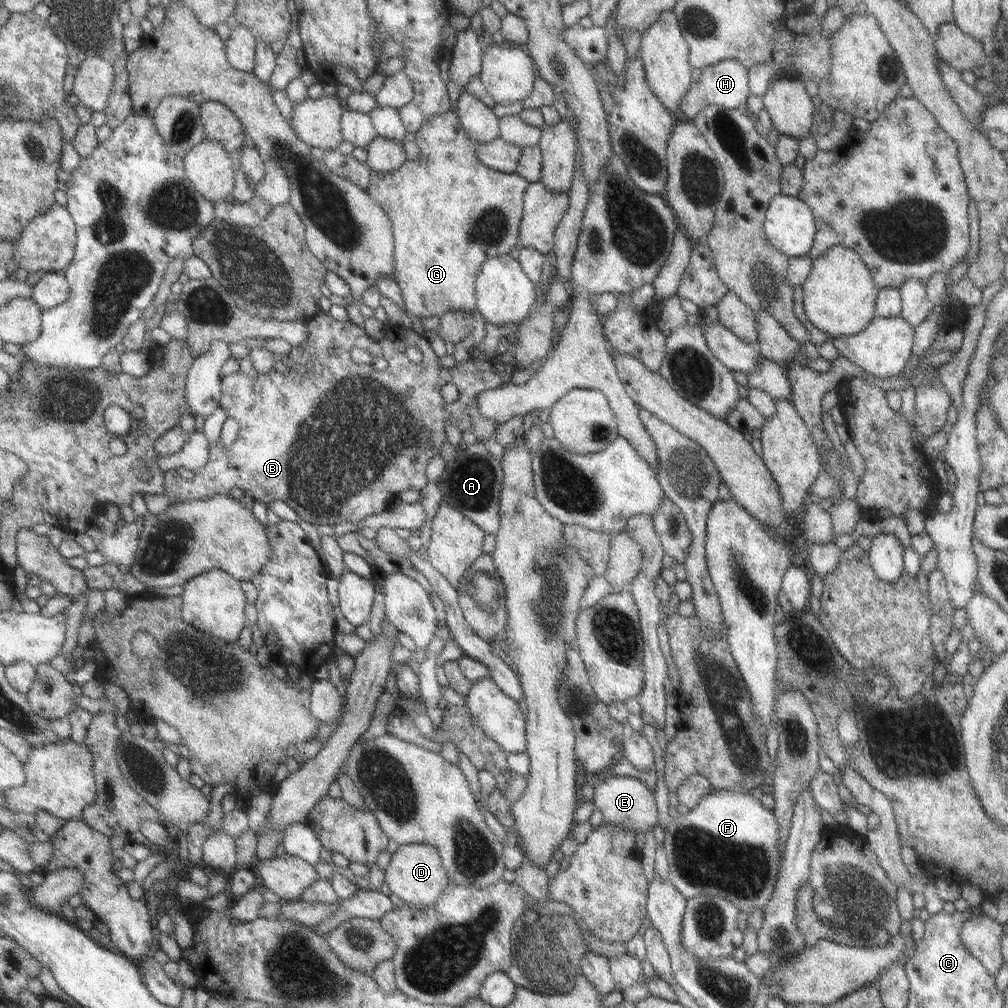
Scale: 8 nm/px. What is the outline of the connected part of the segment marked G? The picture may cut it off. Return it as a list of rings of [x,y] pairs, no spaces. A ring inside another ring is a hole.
[[[455,111],[435,115],[426,120],[423,127],[415,134],[415,142],[420,149],[420,156],[415,160],[408,160],[399,170],[377,174],[372,172],[371,184],[368,188],[369,194],[377,201],[382,209],[389,214],[392,220],[393,232],[396,240],[395,250],[395,278],[399,283],[403,298],[405,298],[405,312],[408,316],[417,316],[421,320],[433,316],[441,316],[447,311],[465,311],[470,313],[476,306],[476,276],[480,271],[481,263],[485,259],[509,254],[511,248],[517,247],[517,232],[522,214],[522,198],[524,190],[529,186],[529,181],[513,173],[497,172],[495,169],[485,167],[481,160],[475,155],[476,142],[465,132],[460,122],[460,117]]]

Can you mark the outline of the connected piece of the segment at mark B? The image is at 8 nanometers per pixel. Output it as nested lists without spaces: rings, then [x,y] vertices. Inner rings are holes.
[[[324,312],[317,314],[314,318],[307,320],[307,327],[309,332],[308,346],[304,349],[295,347],[295,350],[291,353],[290,361],[293,363],[299,363],[305,365],[307,362],[312,361],[313,369],[307,374],[299,374],[294,370],[290,370],[288,374],[279,374],[275,371],[267,374],[258,373],[257,376],[247,376],[245,372],[235,372],[227,376],[222,381],[222,398],[220,401],[220,408],[225,410],[225,413],[229,418],[233,418],[239,424],[238,437],[236,441],[229,447],[224,446],[223,443],[211,443],[211,454],[209,460],[205,464],[204,468],[194,472],[192,481],[179,480],[179,478],[173,474],[166,476],[165,482],[165,496],[170,497],[171,503],[187,502],[187,500],[207,500],[207,498],[213,498],[213,496],[231,496],[231,490],[237,487],[247,495],[251,496],[253,500],[257,502],[263,502],[268,505],[273,500],[281,500],[289,507],[295,510],[296,514],[309,522],[311,525],[316,526],[318,524],[330,524],[335,526],[342,521],[349,522],[361,522],[361,520],[367,519],[367,516],[373,516],[379,514],[385,510],[388,510],[393,498],[399,496],[401,493],[415,489],[420,492],[425,486],[427,486],[427,464],[431,458],[435,458],[437,454],[442,453],[441,444],[447,441],[447,434],[445,434],[445,424],[451,424],[460,429],[461,432],[469,430],[471,434],[474,434],[477,442],[484,442],[487,439],[493,439],[496,436],[496,427],[493,420],[485,420],[480,416],[477,411],[475,400],[476,395],[484,392],[485,390],[492,390],[502,386],[502,380],[494,373],[494,369],[488,361],[479,361],[471,357],[467,361],[455,363],[453,365],[440,364],[439,358],[429,345],[429,340],[425,340],[422,336],[417,335],[417,332],[407,330],[409,332],[393,332],[391,336],[391,330],[387,330],[387,336],[381,338],[381,340],[373,340],[373,336],[369,336],[369,332],[365,332],[365,328],[358,328],[357,324],[353,322],[339,322],[339,320],[333,320],[331,316]],[[445,384],[453,384],[458,390],[458,399],[447,404],[441,396],[441,390]]]

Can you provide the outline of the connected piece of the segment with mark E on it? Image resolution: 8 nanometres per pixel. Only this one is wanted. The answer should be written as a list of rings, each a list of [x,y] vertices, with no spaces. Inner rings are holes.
[[[615,776],[593,785],[591,804],[601,814],[603,825],[622,826],[631,833],[644,833],[656,824],[656,804],[651,789],[639,779]]]

